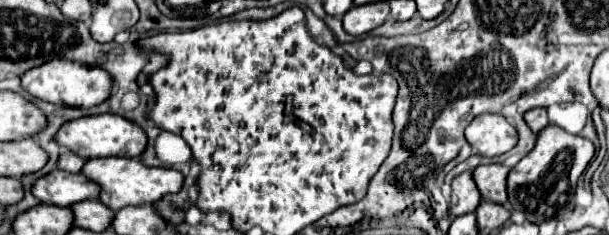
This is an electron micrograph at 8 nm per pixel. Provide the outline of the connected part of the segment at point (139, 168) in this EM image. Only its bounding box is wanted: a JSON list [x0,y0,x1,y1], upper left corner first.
[81,158,183,212]

